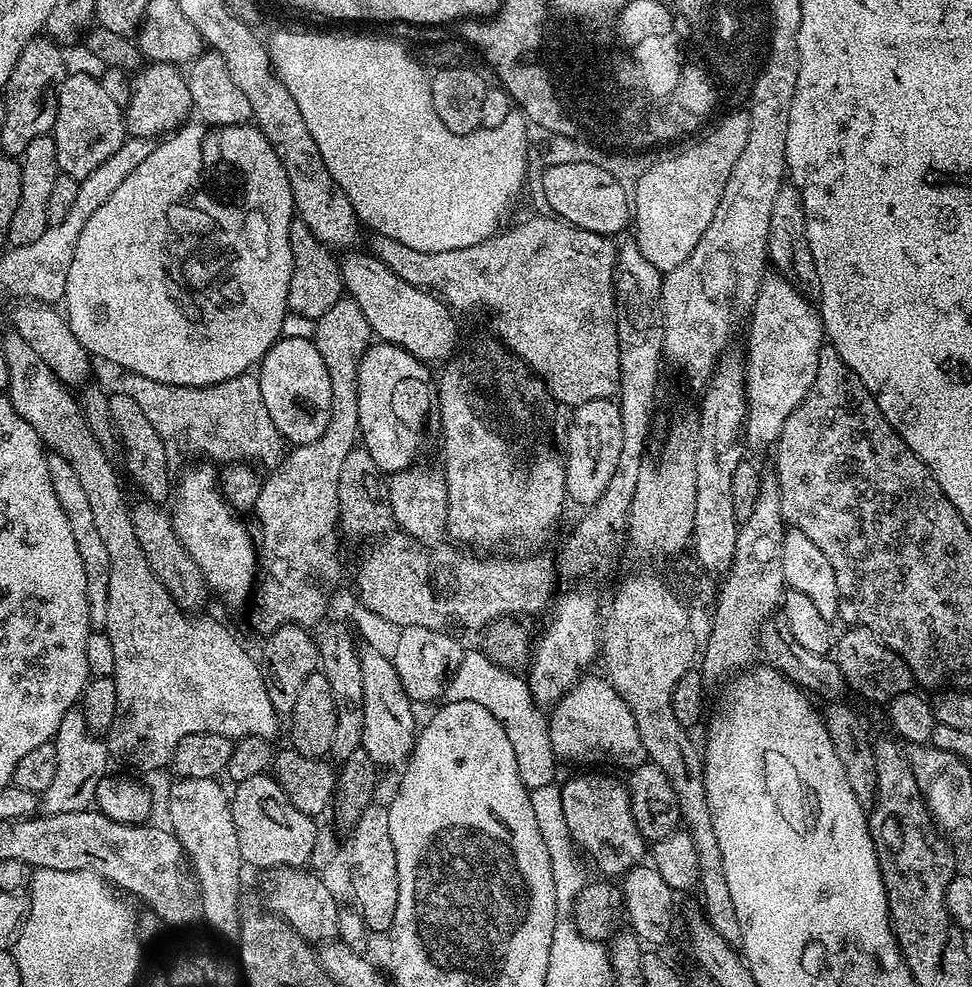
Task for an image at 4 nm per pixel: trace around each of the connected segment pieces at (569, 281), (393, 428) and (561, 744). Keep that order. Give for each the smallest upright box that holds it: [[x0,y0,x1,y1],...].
[[371,214,620,406],[358,342,437,474],[549,674,646,770]]

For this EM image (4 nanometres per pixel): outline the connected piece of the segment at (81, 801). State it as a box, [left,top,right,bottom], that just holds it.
[42,710,109,814]

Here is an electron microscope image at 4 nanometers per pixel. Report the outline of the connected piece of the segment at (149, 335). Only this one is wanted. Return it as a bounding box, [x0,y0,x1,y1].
[62,123,294,388]

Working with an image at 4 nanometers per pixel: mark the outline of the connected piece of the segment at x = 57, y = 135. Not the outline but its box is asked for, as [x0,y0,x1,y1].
[50,71,126,181]

